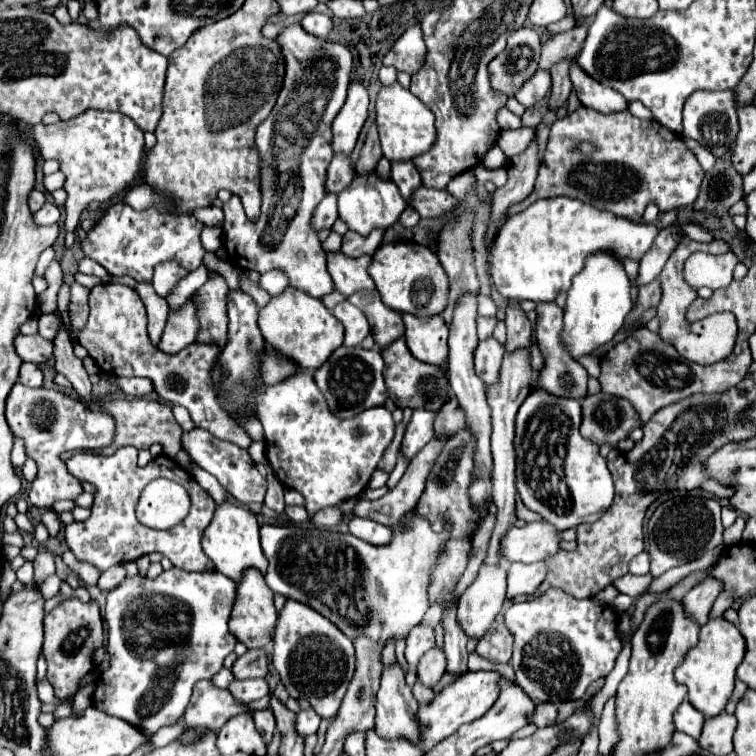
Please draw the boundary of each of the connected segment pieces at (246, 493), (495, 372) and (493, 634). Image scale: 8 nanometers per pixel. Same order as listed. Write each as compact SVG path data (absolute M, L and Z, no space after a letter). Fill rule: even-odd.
M192 428L190 432L182 434L182 448L188 452L188 456L206 472L210 472L240 504L252 504L252 502L264 502L266 496L266 488L268 482L266 478L256 470L256 464L252 460L252 456L248 454L248 450L232 444L232 442L224 442L214 438L212 434L208 434L206 430L200 428Z
M494 338L478 342L474 354L474 366L476 366L476 374L484 380L484 384L492 386L498 382L502 356L504 356L504 346L500 346Z
M500 614L496 622L490 626L490 630L484 634L484 638L480 638L476 652L494 664L506 664L512 658L512 640L512 632L508 632Z

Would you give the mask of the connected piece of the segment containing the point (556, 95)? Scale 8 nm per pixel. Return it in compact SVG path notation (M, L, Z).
M562 60L550 68L552 72L552 94L548 98L550 110L558 110L568 100L568 94L572 90L572 82L568 78L568 66L570 66L570 60Z

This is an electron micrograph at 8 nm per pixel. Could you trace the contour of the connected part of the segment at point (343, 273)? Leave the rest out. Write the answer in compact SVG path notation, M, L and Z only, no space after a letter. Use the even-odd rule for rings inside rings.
M328 252L328 272L334 280L334 286L338 292L342 292L346 298L358 290L370 290L374 288L372 278L368 276L368 264L370 256L362 254L360 258L348 258L344 252Z

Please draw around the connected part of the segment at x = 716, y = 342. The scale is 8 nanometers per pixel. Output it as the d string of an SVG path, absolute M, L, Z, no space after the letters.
M684 238L676 250L672 252L670 260L666 262L662 274L660 274L660 284L662 284L662 300L658 304L658 320L660 320L660 332L658 336L662 338L662 342L668 342L676 348L676 352L680 356L684 356L688 362L696 362L696 364L714 364L720 362L722 358L726 358L732 352L732 346L736 342L736 334L738 334L738 326L736 326L736 318L728 312L724 314L712 314L704 320L698 320L694 324L688 324L684 314L686 308L690 306L690 302L696 298L696 290L692 290L684 278L682 278L682 266L686 262L686 258L692 252L708 252L708 254L724 254L728 252L730 246L721 239L715 239L713 242L692 242L690 238Z

